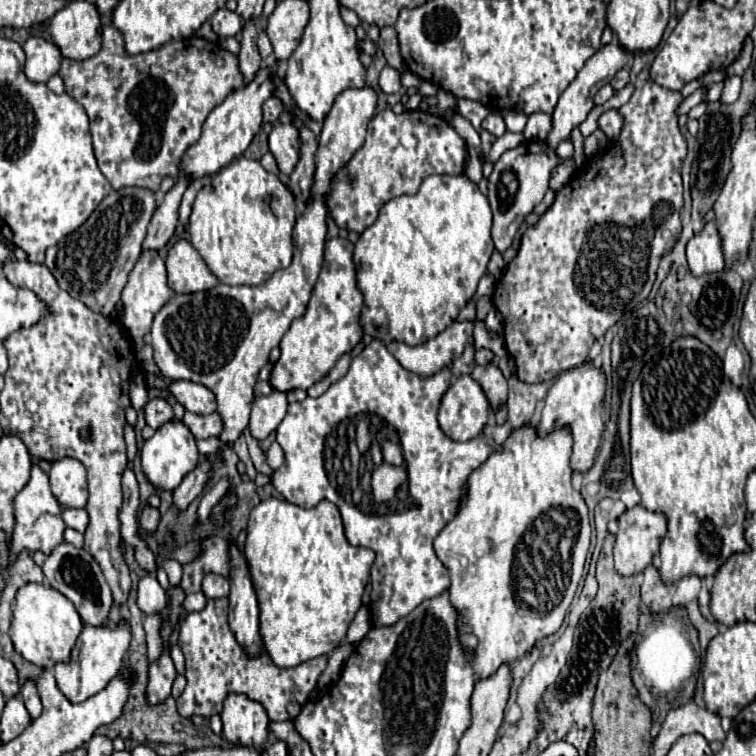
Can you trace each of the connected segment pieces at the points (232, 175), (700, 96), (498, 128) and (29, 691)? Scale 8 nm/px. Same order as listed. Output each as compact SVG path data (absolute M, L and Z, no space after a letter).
M237 158L217 172L211 184L199 190L189 216L189 240L219 282L259 286L273 272L291 264L291 234L296 219L295 198L290 189L257 160Z
M699 88L693 94L685 98L677 109L677 115L688 114L688 112L701 103L707 94L707 90Z
M489 114L485 120L483 120L483 124L481 124L485 130L489 130L489 132L493 132L495 136L503 136L505 134L505 120L499 116L499 114Z
M25 680L23 688L21 688L21 700L25 702L31 718L37 718L41 712L41 700L39 700L39 692L35 686L35 680Z

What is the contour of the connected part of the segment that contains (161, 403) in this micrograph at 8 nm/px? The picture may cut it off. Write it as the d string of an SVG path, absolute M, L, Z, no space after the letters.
M151 398L145 404L145 420L151 428L159 428L159 424L165 424L167 420L173 420L171 404L165 398Z

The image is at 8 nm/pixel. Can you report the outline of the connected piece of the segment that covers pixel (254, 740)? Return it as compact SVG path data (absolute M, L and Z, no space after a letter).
M229 694L221 710L223 736L235 746L259 748L269 738L269 718L265 708L245 694Z

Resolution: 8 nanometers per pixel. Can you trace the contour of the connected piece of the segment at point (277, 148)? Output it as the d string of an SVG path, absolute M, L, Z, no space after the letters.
M277 124L269 134L269 150L283 174L291 174L299 162L299 132L293 124Z

